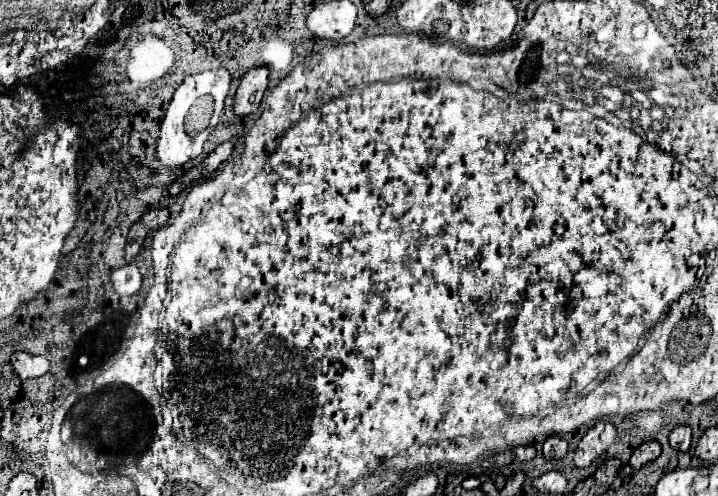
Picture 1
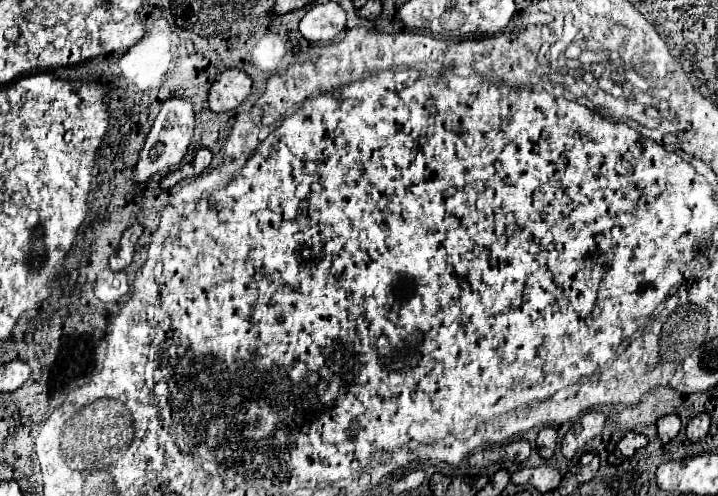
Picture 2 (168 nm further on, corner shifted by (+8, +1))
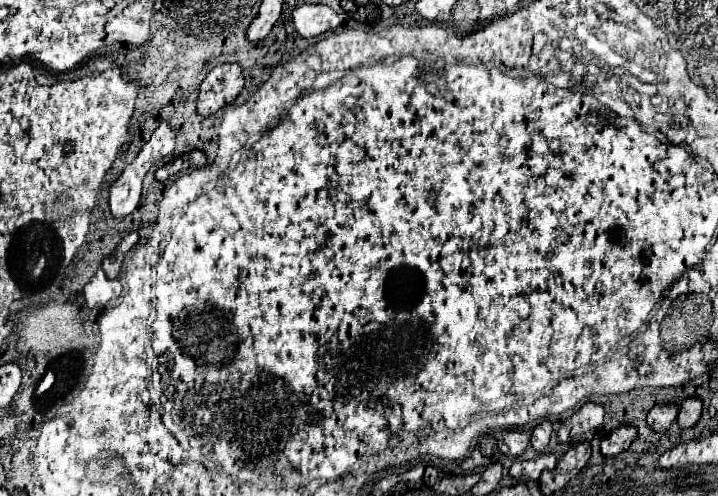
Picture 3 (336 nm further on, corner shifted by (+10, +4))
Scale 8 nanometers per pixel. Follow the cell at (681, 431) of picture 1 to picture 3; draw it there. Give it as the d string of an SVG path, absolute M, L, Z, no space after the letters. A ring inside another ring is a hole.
M655 405L647 415L647 425L657 433L665 433L677 419L677 413L679 409L675 405Z

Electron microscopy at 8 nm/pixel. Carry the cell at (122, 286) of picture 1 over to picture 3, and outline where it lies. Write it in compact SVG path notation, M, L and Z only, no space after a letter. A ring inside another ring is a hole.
M99 269L93 279L85 285L83 289L83 297L87 301L89 307L103 307L105 303L109 303L111 299L121 295L121 281L119 279L107 279L105 271Z

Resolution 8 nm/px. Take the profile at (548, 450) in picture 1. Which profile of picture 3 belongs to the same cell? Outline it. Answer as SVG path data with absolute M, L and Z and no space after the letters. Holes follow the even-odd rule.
M545 421L545 423L537 425L533 429L533 433L531 433L531 445L533 445L533 449L537 453L541 453L549 445L549 437L551 437L551 423Z

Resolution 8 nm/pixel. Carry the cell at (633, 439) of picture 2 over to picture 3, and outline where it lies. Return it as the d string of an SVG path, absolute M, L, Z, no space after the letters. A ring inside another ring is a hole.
M623 425L611 431L609 437L601 441L601 449L605 455L617 455L621 451L627 451L635 439L637 439L637 429L633 425Z

